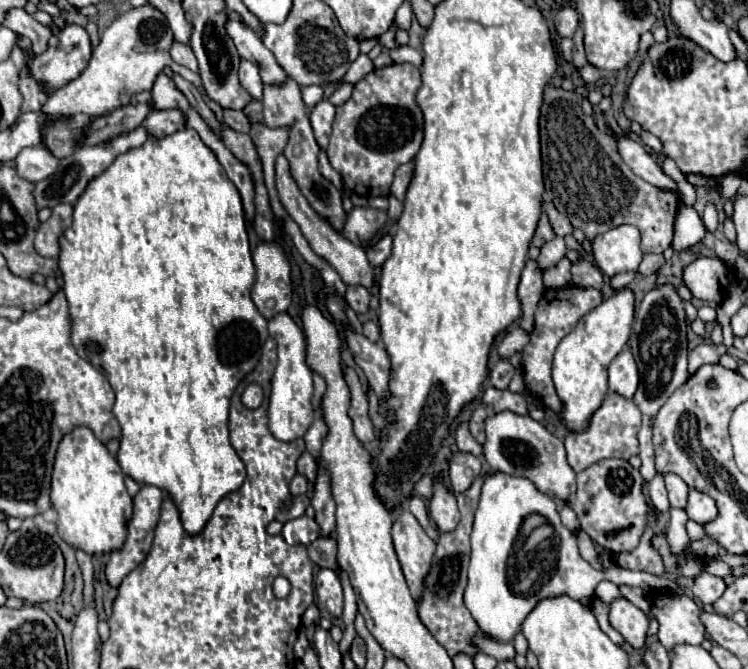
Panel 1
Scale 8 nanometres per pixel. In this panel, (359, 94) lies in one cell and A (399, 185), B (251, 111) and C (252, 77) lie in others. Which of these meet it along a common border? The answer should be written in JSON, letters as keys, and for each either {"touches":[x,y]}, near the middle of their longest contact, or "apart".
{"A":{"touches":[394,172]},"B":"apart","C":"apart"}

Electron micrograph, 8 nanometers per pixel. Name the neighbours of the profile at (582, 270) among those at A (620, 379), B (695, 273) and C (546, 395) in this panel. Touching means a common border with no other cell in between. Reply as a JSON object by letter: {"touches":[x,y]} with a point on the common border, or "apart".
{"A":"apart","B":"apart","C":{"touches":[586,287]}}

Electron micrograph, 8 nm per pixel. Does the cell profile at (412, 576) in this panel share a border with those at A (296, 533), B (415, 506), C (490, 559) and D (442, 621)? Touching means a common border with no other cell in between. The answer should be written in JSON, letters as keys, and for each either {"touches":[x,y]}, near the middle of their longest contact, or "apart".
{"A":"apart","B":{"touches":[420,524]},"C":"apart","D":{"touches":[428,573]}}

